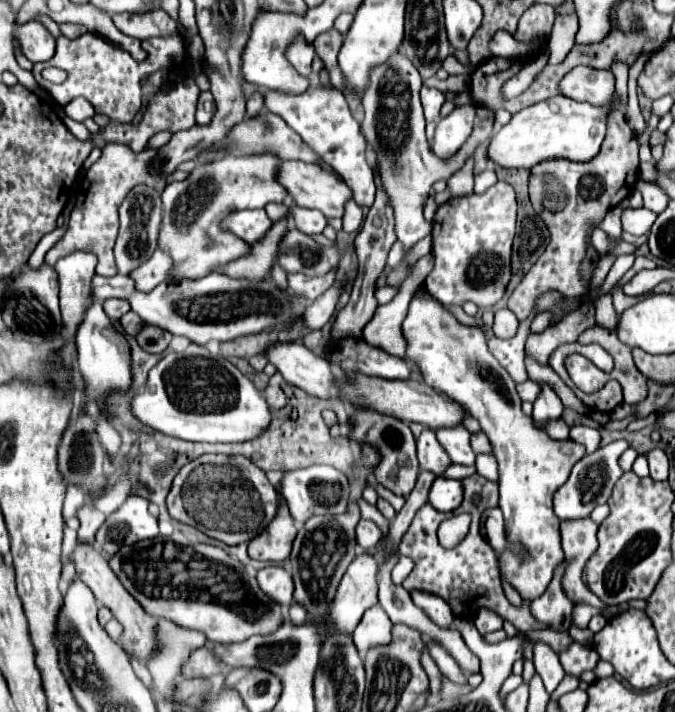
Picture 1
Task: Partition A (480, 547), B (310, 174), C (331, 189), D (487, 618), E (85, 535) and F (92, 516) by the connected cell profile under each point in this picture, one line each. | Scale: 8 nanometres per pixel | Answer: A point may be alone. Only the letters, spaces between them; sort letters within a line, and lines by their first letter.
A
B C
D
E F

